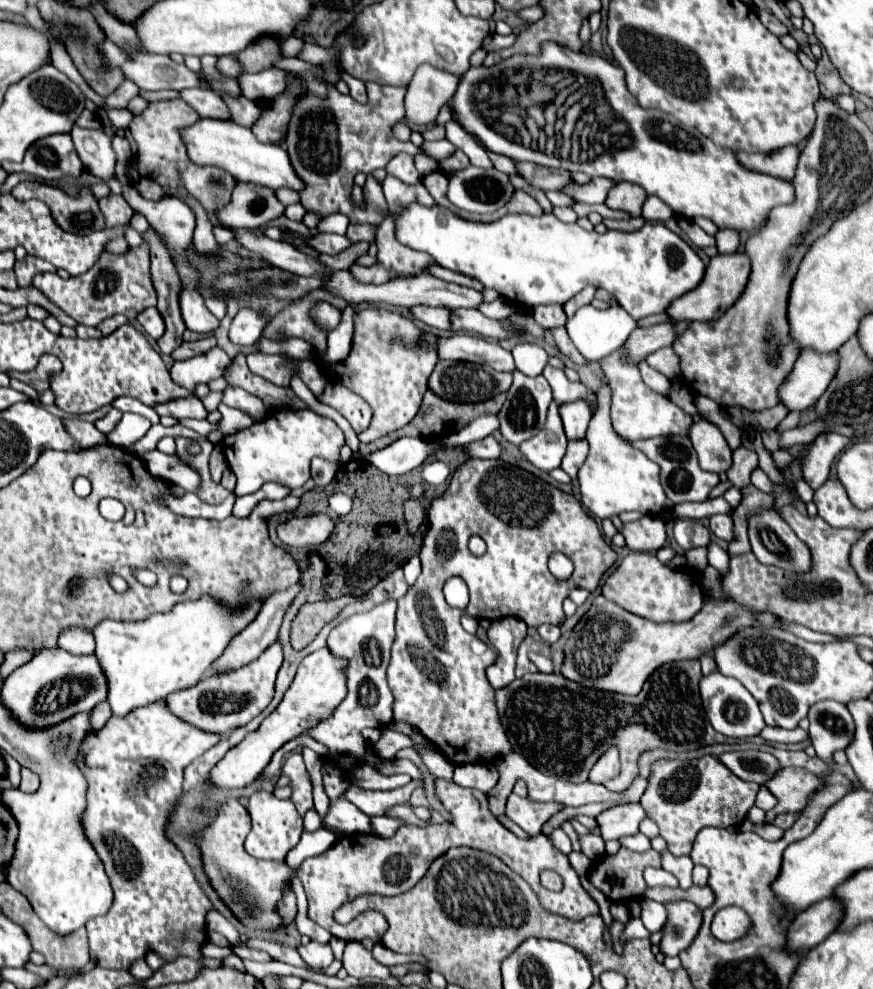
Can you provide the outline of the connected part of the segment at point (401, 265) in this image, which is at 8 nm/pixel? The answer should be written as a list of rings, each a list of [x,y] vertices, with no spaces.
[[[386,218],[378,228],[376,228],[376,244],[378,244],[378,260],[380,264],[376,266],[360,266],[352,264],[350,274],[362,282],[362,284],[386,284],[390,282],[396,274],[420,274],[424,268],[434,264],[430,256],[414,250],[402,248],[394,236],[394,222]]]

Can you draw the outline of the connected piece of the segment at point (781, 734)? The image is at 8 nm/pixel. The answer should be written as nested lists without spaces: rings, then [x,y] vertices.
[[[764,728],[760,732],[760,736],[768,742],[777,742],[784,744],[804,742],[808,738],[808,732],[804,732],[802,728],[794,728],[794,730],[784,730],[784,728]]]

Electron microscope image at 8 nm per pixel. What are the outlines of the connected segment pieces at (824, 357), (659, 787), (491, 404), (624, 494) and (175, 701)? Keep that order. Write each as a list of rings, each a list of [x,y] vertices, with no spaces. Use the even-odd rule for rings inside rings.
[[[804,348],[794,372],[784,380],[780,398],[790,410],[806,410],[826,392],[840,366],[838,352],[816,352]]]
[[[702,756],[696,760],[686,760],[686,762],[658,760],[652,766],[652,774],[648,778],[648,788],[646,788],[640,804],[644,806],[646,816],[658,824],[660,836],[668,844],[668,852],[672,852],[674,856],[686,856],[686,854],[690,854],[694,838],[702,828],[706,828],[706,826],[724,826],[724,828],[740,826],[746,820],[746,812],[754,806],[758,790],[760,790],[758,784],[746,784],[744,780],[738,780],[738,776],[734,776],[732,772],[726,772],[726,768],[722,768],[722,764],[718,764],[718,758],[714,758],[714,756]]]
[[[432,390],[426,392],[424,396],[424,402],[422,402],[422,408],[418,412],[418,416],[402,430],[396,430],[392,434],[386,434],[370,444],[362,444],[360,450],[366,450],[366,452],[374,452],[378,448],[384,448],[386,444],[392,444],[394,440],[402,438],[402,436],[416,436],[416,438],[432,438],[432,436],[442,436],[442,434],[448,434],[448,432],[458,432],[460,428],[464,428],[466,424],[470,424],[470,420],[474,420],[476,416],[480,416],[482,412],[498,412],[498,396],[488,400],[488,402],[476,402],[476,404],[458,404],[458,402],[448,402],[440,396],[436,396]]]
[[[608,385],[602,386],[596,392],[596,396],[598,396],[598,410],[594,412],[586,432],[586,440],[590,442],[590,454],[578,472],[582,504],[600,518],[610,518],[614,514],[630,510],[638,510],[648,516],[658,516],[660,512],[670,510],[672,504],[670,500],[666,500],[666,494],[658,484],[658,466],[630,442],[620,438],[612,428],[611,390]]]
[[[274,642],[268,646],[256,660],[250,664],[238,668],[238,670],[228,670],[228,672],[214,672],[208,678],[202,678],[198,684],[172,692],[166,702],[168,708],[188,724],[202,728],[206,732],[216,732],[216,734],[226,734],[236,730],[238,726],[248,724],[252,718],[256,718],[272,700],[274,696],[274,682],[276,674],[282,666],[284,654],[282,654],[282,644]]]

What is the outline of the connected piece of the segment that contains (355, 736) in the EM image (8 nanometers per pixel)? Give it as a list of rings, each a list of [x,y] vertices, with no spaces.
[[[386,600],[374,606],[368,612],[352,614],[344,622],[340,622],[328,636],[328,648],[336,656],[346,656],[350,660],[348,676],[348,694],[346,700],[336,708],[330,720],[324,720],[316,728],[308,730],[308,734],[324,742],[330,748],[330,762],[340,764],[342,770],[350,770],[356,762],[366,762],[374,766],[382,774],[406,773],[413,780],[423,778],[420,770],[410,760],[382,760],[374,754],[372,746],[362,738],[360,730],[366,726],[386,726],[392,722],[392,692],[386,682],[386,668],[390,664],[390,648],[394,642],[394,616],[396,616],[396,600]]]

